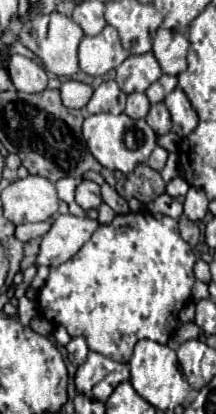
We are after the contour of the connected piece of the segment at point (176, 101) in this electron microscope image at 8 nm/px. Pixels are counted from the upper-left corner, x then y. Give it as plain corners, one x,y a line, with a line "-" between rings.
176,88
172,90
172,94
168,94
164,104
168,106
168,112
172,116
172,130
178,136
186,138
198,126
198,114
188,96
182,92
182,88

